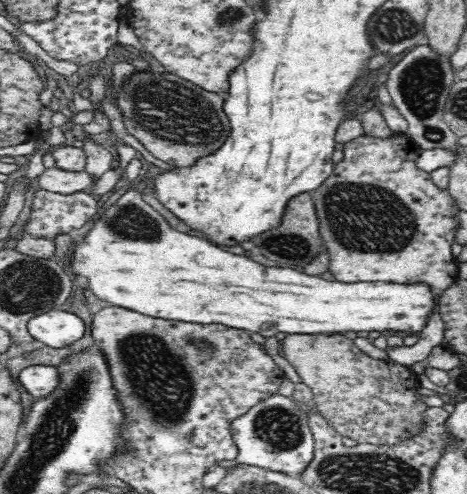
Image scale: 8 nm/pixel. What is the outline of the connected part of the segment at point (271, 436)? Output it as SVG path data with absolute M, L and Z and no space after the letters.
M274 394L258 402L258 406L248 410L248 414L234 420L232 438L238 446L236 464L258 466L272 474L300 476L314 460L314 434L306 414L300 410L294 398L286 398L282 394Z

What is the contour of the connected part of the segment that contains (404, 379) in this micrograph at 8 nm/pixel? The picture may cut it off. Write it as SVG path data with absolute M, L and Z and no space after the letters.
M288 334L284 342L280 342L280 354L300 374L302 384L312 390L318 414L322 414L322 418L326 418L340 436L354 438L358 444L368 446L396 446L422 432L428 406L420 402L424 392L420 388L418 374L414 374L412 368L400 366L392 360L374 360L360 352L344 334Z

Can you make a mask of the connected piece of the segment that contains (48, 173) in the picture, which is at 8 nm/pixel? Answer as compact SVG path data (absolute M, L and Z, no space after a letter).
M46 168L38 176L38 184L42 190L56 192L56 194L76 194L86 192L94 186L94 178L82 170L82 172L68 172L62 168Z

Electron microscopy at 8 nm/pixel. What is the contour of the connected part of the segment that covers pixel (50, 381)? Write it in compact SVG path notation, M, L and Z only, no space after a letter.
M28 366L18 376L26 392L36 398L48 398L60 386L60 370L54 366Z

